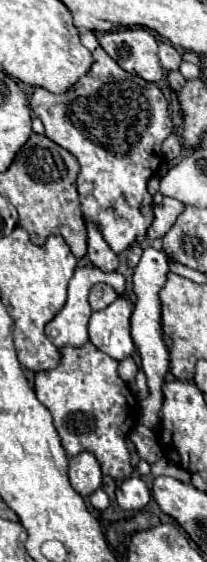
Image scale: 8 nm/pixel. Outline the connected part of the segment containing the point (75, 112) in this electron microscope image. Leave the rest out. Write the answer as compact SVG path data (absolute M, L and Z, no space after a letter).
M82 32L80 40L94 56L90 72L62 94L36 88L30 108L42 120L46 136L76 156L80 164L76 184L82 214L100 226L110 248L120 254L136 238L144 236L152 224L148 180L162 164L160 148L172 134L172 120L168 116L168 102L156 84L124 72L102 50L94 32Z

